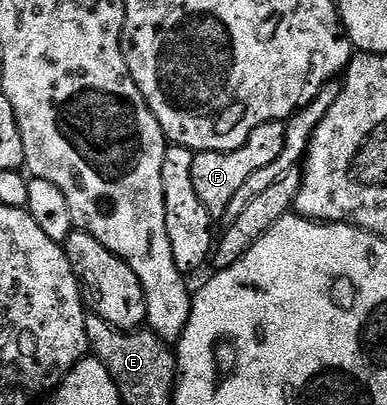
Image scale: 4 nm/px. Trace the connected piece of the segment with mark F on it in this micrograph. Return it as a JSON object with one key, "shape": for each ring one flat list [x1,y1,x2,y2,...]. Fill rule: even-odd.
{"shape":[[284,120,263,122,263,126,255,126,255,130,251,130,247,142,243,142,239,150,198,152,194,155,191,162,191,183,195,185,195,194,199,194,199,202,207,206,210,216,224,217,227,206,231,206,231,198,242,188,243,182,247,182,255,170,263,170,263,166,271,166,271,162,279,158,285,145,285,126]]}

